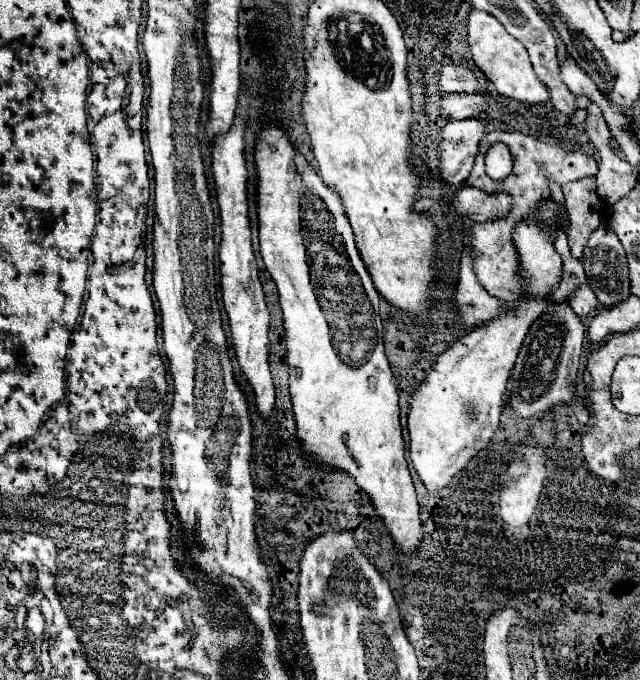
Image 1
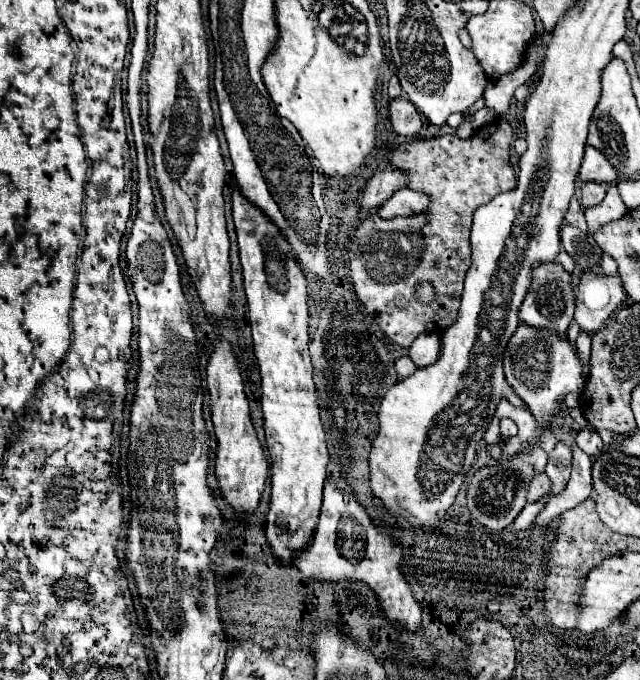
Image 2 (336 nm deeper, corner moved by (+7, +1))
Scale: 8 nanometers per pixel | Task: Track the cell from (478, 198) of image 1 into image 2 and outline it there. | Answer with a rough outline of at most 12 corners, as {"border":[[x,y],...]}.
{"border":[[397,189],[379,207],[381,219],[423,213],[425,193]]}

